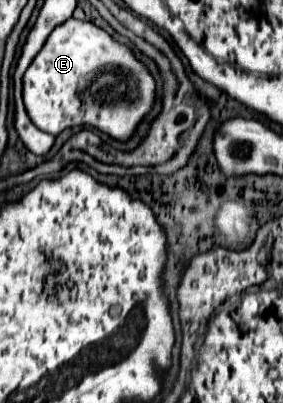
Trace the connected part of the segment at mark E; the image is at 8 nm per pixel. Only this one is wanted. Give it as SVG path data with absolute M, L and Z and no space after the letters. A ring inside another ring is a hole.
M68 19L66 23L58 25L24 75L26 111L30 113L34 125L50 135L60 135L70 127L92 127L124 143L134 135L136 127L152 111L156 97L156 81L150 75L148 67L132 53L128 45L118 43L104 29L96 27L90 21Z

